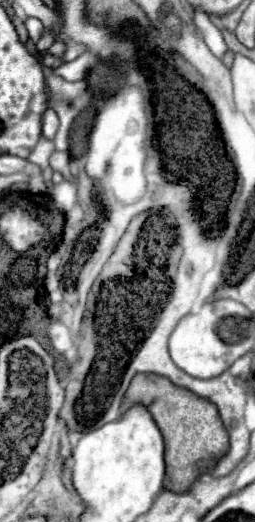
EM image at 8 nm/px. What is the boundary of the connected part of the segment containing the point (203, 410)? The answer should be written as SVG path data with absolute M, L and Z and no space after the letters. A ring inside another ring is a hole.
M136 374L124 394L120 406L122 412L132 404L144 404L164 436L166 446L164 488L172 492L186 492L200 474L212 470L216 458L226 454L228 432L220 420L218 408L210 400L190 394L190 390L174 386L168 378L162 378L158 374Z

